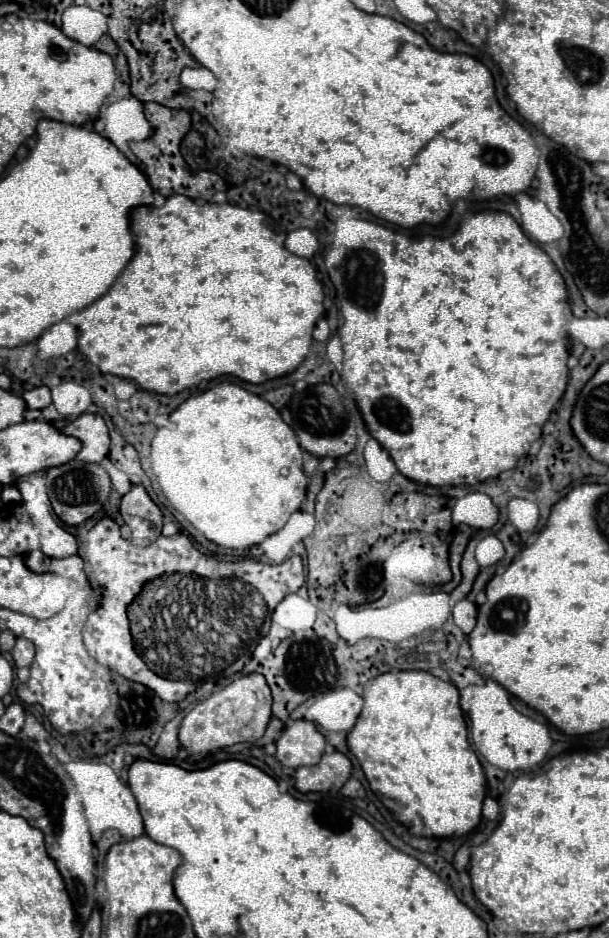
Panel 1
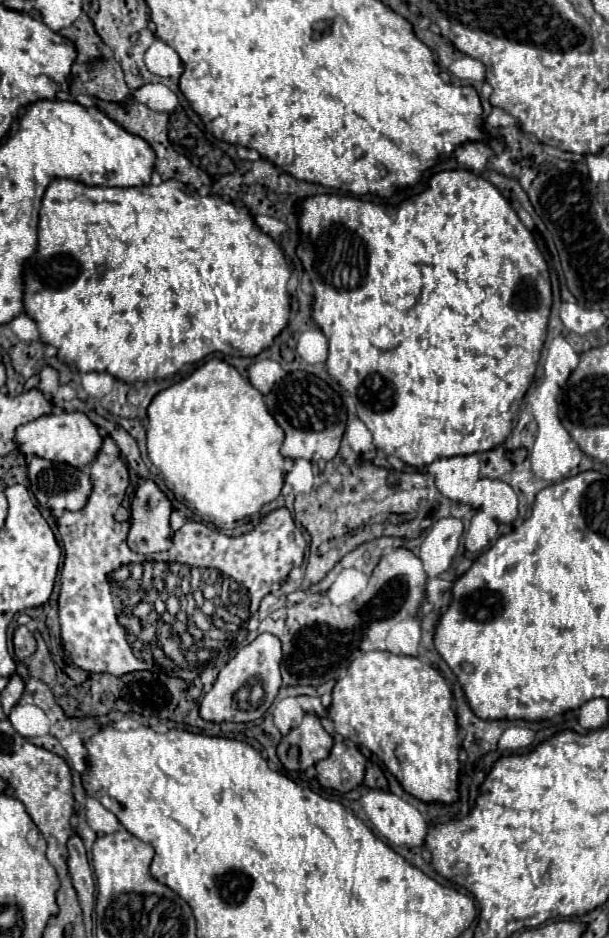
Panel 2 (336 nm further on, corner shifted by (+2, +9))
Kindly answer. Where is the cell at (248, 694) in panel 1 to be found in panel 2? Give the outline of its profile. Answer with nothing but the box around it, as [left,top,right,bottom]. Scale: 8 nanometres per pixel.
[199,633,281,723]

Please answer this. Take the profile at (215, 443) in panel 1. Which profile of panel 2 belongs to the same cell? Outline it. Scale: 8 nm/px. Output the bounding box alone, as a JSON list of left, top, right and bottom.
[147,359,285,525]

